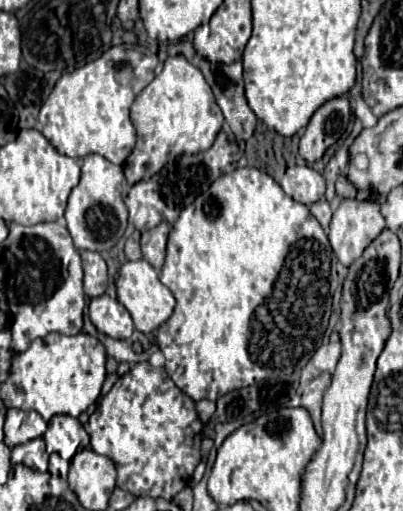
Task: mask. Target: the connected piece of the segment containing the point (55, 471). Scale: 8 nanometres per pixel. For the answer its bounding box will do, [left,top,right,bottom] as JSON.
[48,453,70,479]

